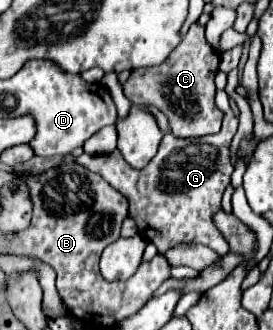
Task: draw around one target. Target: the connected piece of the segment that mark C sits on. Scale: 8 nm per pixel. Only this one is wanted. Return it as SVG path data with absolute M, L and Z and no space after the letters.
M192 23L188 33L182 39L182 43L160 65L142 67L142 69L132 71L130 79L124 83L124 95L136 105L146 103L146 105L152 105L152 107L160 109L168 119L172 135L176 135L176 137L212 135L212 133L220 131L220 125L222 125L222 119L224 119L224 111L220 111L214 103L214 95L216 95L214 75L218 73L218 65L220 65L220 53L216 53L216 49L212 49L212 45L208 45L208 41L204 37L204 27L200 23Z

